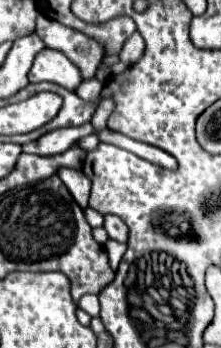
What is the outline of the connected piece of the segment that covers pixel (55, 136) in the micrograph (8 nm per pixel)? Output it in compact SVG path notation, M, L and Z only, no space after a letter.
M91 123L79 125L79 127L59 128L51 133L45 133L43 137L39 137L37 141L33 141L29 145L23 145L23 151L31 151L35 155L55 155L55 153L65 151L71 143L75 143L77 139L81 139L89 133L93 133Z

